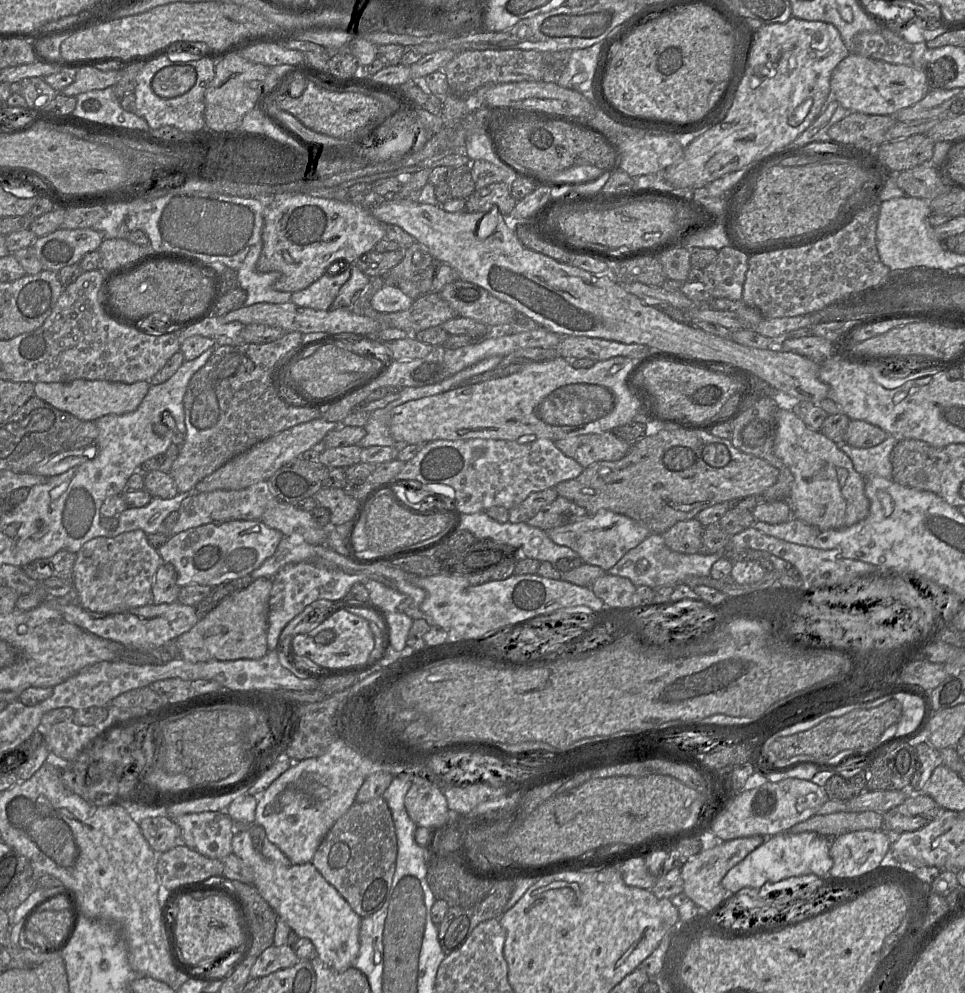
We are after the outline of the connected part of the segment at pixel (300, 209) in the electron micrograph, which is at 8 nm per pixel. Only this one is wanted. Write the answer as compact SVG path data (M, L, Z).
M305 193L277 194L265 207L263 247L256 269L263 273L280 272L281 277L274 283L274 289L293 293L308 287L328 273L328 268L337 261L343 261L345 265L353 264L363 254L374 250L375 245L385 237L386 223L376 219L362 204L313 197Z

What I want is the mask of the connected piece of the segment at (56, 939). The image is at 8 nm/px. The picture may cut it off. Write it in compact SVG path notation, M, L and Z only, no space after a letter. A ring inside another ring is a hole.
M67 910L43 911L31 918L26 938L32 936L34 947L40 947L42 950L59 947L69 937L73 923Z

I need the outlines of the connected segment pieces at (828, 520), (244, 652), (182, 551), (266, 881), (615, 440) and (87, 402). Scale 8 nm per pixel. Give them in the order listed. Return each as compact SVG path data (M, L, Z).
M787 404L777 407L774 454L790 469L793 476L787 499L791 518L826 531L850 527L867 517L870 503L865 494L865 478L854 469L850 458L834 441L821 431L809 429Z
M258 578L247 588L224 598L214 609L201 617L188 632L175 642L182 659L197 663L213 660L257 660L268 652L267 630L272 579Z
M260 520L206 524L172 535L158 548L163 563L171 564L180 587L198 584L212 588L250 575L277 550L283 534Z
M237 831L232 839L232 853L242 859L253 870L253 886L261 897L275 911L299 938L309 939L315 947L316 956L325 965L337 972L353 967L359 953L359 932L361 917L357 915L339 892L330 885L311 862L285 867L270 861L253 846L249 831Z
M611 432L568 437L554 441L554 444L583 468L599 461L619 460L626 455L631 445Z
M87 379L69 382L37 382L34 384L34 395L53 407L76 416L81 421L93 421L108 414L122 415L135 411L150 386L148 381L131 384Z

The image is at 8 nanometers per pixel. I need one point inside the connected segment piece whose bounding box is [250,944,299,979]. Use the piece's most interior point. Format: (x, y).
(274, 958)

